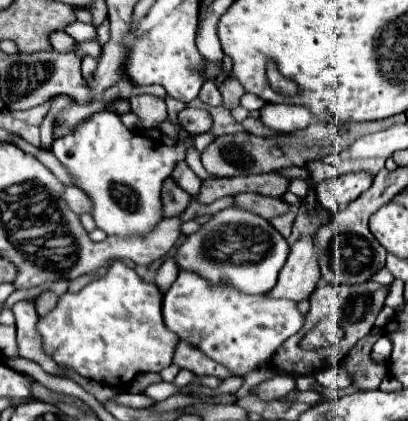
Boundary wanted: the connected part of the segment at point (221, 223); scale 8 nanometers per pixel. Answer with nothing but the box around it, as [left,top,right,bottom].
[176,205,290,295]

